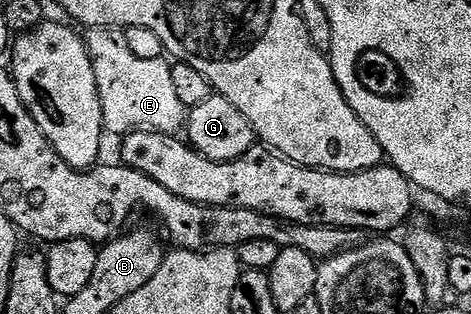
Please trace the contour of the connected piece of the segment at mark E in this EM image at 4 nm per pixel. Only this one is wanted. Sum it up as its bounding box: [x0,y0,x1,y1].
[85,27,189,137]

